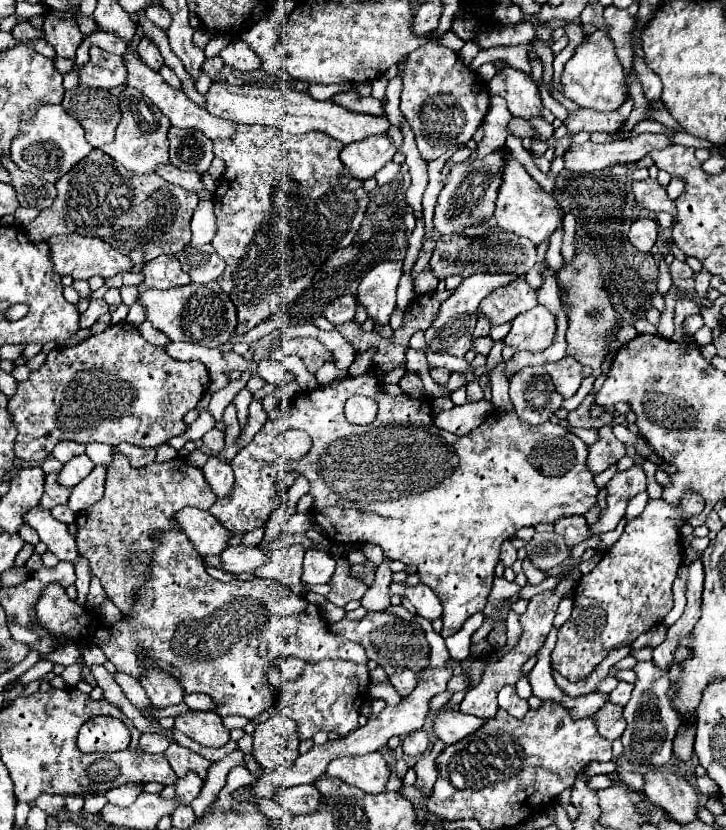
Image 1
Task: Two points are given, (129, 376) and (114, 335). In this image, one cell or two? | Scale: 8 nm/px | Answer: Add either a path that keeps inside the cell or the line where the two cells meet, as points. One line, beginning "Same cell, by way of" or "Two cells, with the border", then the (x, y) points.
Same cell, by way of (129, 351)

